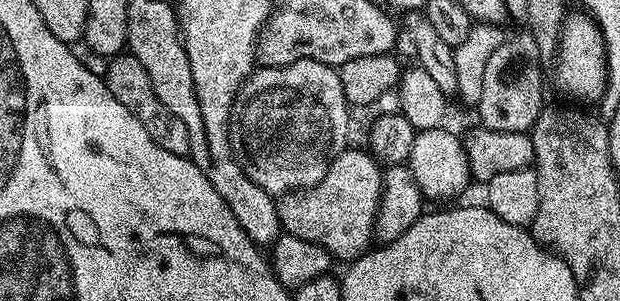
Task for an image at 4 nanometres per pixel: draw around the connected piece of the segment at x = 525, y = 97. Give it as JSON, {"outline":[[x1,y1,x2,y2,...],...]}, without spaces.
{"outline":[[529,33,510,34,506,37,499,45,499,49,495,49,495,53,491,53,491,57,487,61,487,70,483,73,483,97,479,97,479,101,475,104,475,111,481,118,478,119,480,126,503,133,532,132,535,121,541,116,543,104,546,102,546,100,544,101,545,91,541,88,541,70,543,70,543,64,535,37]]}

